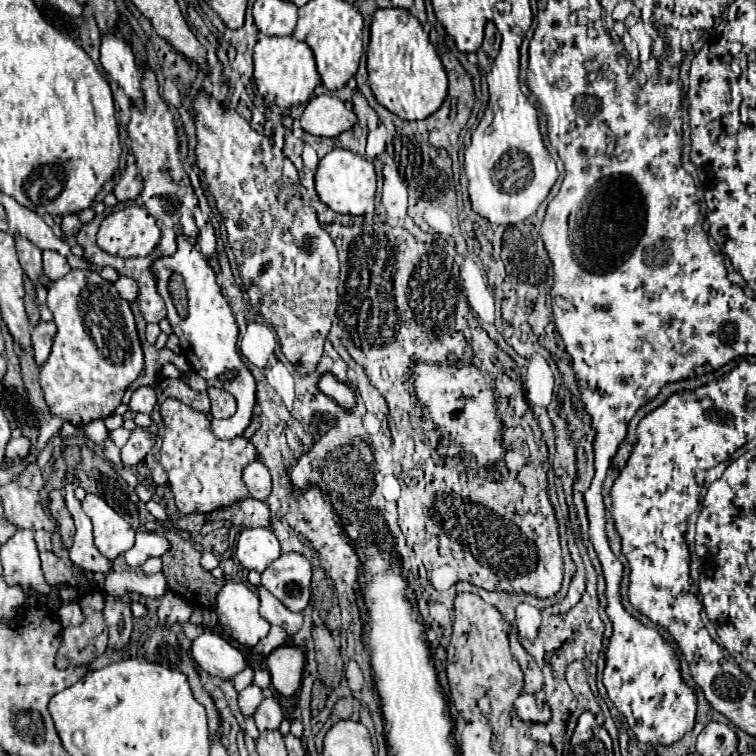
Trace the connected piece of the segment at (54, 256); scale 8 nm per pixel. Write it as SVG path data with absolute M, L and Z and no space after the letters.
M43 251L43 273L51 281L57 281L57 279L65 277L69 271L71 271L71 267L69 267L65 257L61 257L55 251Z

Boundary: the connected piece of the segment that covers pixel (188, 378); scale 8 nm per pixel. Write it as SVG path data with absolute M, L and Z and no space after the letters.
M194 371L182 374L181 379L195 391L205 392L207 390L207 382Z

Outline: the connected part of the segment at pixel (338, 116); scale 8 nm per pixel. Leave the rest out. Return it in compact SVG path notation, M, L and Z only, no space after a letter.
M319 95L307 103L301 115L301 127L311 135L337 137L351 129L355 119L355 113L343 101L331 95Z

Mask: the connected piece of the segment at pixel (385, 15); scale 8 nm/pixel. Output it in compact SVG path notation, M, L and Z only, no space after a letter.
M377 9L367 49L369 87L375 99L401 119L425 119L435 113L447 95L447 73L429 35L405 9Z

